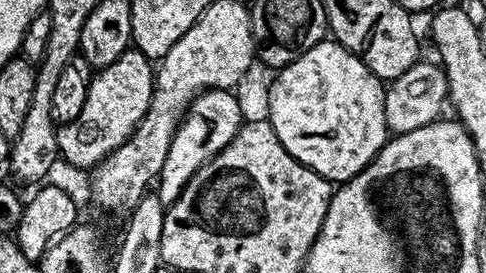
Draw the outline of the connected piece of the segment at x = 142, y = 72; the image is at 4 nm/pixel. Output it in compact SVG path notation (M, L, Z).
M137 49L116 57L112 65L95 70L80 115L58 127L58 154L74 166L93 169L115 151L136 129L154 101L155 64Z

